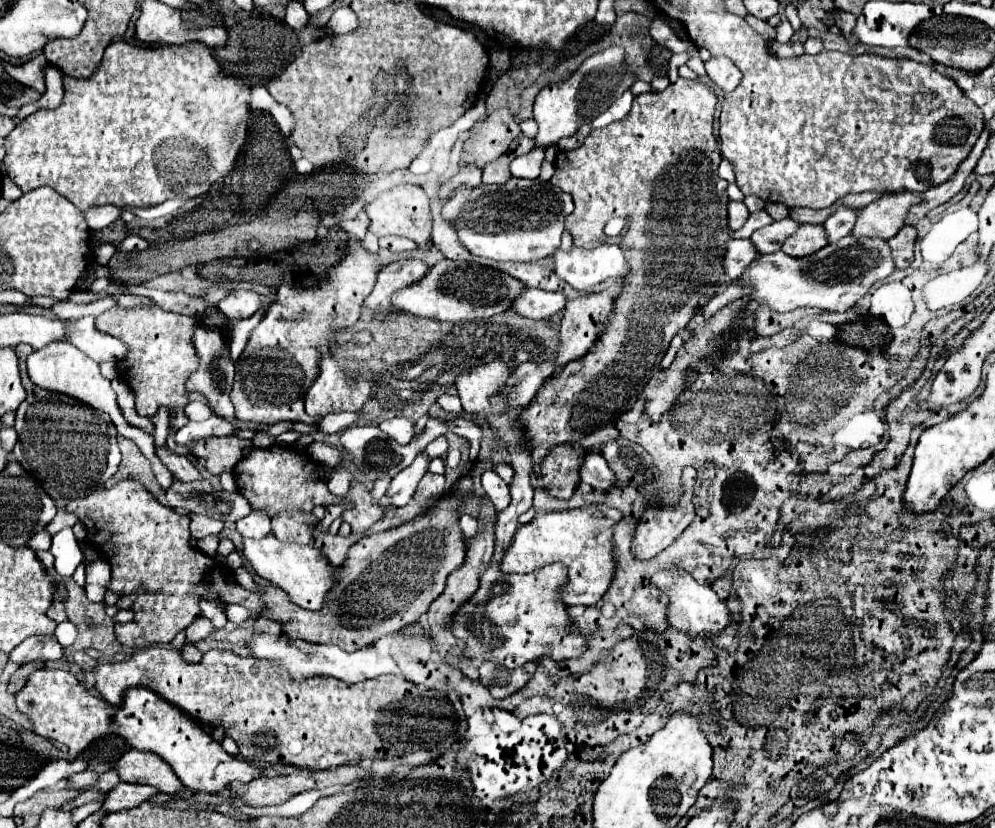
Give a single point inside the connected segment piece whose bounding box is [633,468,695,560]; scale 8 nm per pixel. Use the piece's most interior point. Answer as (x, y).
(660, 526)

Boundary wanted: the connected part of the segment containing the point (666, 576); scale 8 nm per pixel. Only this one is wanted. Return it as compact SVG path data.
M663 570L653 576L653 584L663 588L669 594L669 624L681 632L685 632L691 640L697 636L709 636L725 630L731 624L731 614L723 600L713 592L709 584L697 584L683 570Z

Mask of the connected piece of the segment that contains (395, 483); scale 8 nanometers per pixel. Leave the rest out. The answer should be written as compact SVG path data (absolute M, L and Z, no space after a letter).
M419 454L415 458L415 462L411 466L407 466L407 470L401 470L389 484L387 488L387 496L389 496L389 504L391 506L405 506L415 492L415 486L419 484L419 480L423 478L423 474L427 472L429 460L423 454Z

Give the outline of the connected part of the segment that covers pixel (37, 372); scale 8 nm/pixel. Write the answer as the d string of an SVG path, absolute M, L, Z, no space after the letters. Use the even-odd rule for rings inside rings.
M59 342L59 344L49 344L41 350L35 350L33 354L29 354L27 358L27 370L29 370L29 378L33 384L37 384L39 388L47 388L47 390L53 390L53 392L61 392L61 394L67 394L71 398L77 398L81 402L85 402L87 406L99 410L99 412L105 412L111 416L113 424L117 426L117 432L125 438L131 438L139 450L149 458L151 462L151 468L153 468L153 474L157 478L157 482L161 484L163 490L169 490L171 486L171 478L173 474L169 474L167 466L161 464L161 460L157 458L155 454L155 446L153 446L153 436L145 430L139 430L139 428L131 428L127 424L127 420L123 418L121 414L121 408L117 406L115 402L115 392L111 388L111 382L105 380L99 372L99 364L95 360L91 360L89 356L83 356L81 350L77 350L75 346L67 344L67 342Z

